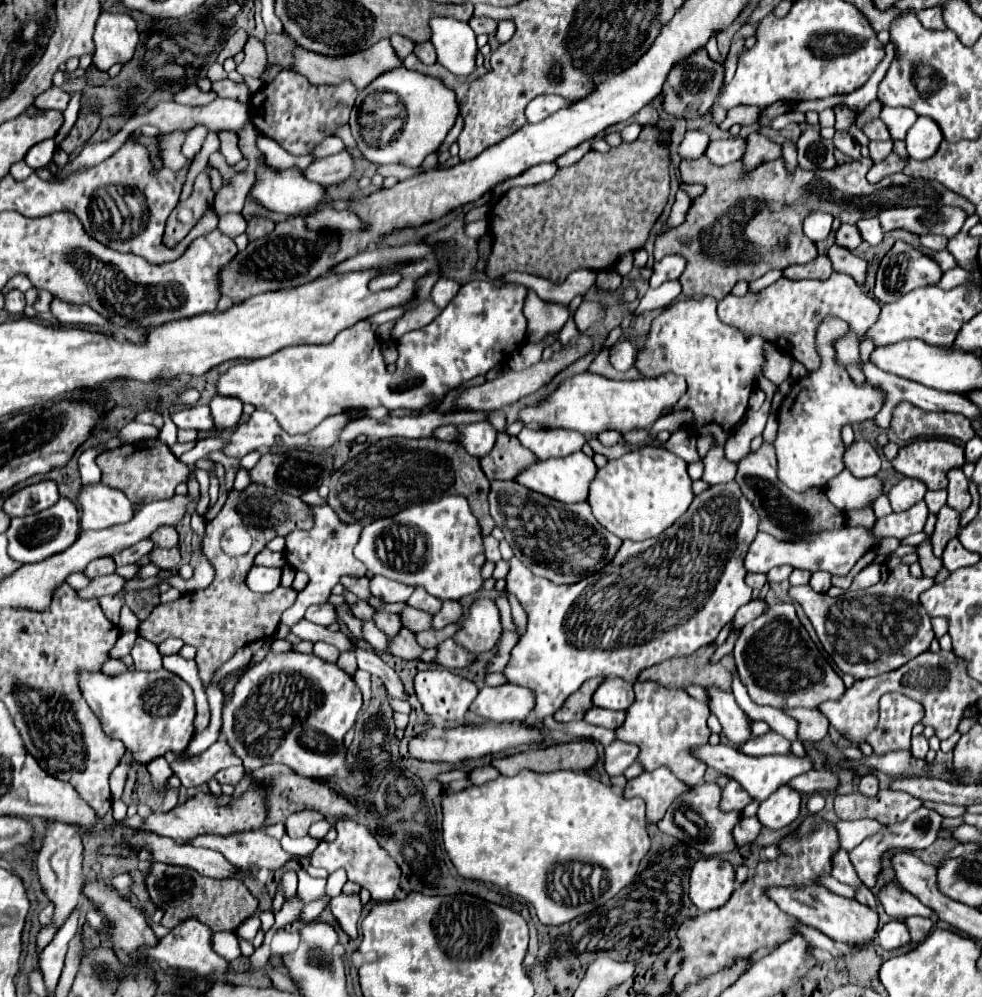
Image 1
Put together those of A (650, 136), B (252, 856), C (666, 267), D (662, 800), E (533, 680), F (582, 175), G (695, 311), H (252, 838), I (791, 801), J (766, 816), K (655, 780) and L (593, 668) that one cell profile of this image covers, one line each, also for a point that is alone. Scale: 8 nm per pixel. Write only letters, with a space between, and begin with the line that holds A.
A F
B H
C
D K
E L
G
I J

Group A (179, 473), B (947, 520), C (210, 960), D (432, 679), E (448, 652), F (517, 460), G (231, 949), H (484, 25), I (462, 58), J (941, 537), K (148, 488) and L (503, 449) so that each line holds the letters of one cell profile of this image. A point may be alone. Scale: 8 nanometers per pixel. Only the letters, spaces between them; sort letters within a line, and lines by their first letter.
A K
B J
C
D
E
F L
G
H
I

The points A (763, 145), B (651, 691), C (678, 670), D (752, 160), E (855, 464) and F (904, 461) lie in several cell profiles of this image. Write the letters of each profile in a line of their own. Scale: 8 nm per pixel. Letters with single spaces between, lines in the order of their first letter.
A D
B
C
E
F

